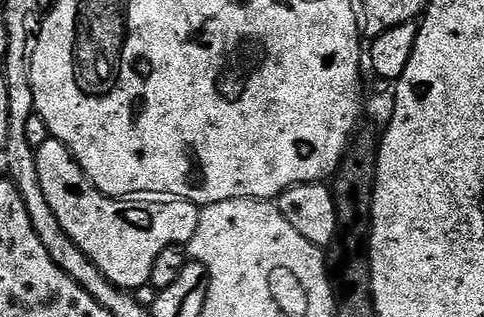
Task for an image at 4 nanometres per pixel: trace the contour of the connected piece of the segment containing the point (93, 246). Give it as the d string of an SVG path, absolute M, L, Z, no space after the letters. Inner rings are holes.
M50 139L35 151L46 201L62 228L90 263L116 287L140 288L152 276L160 255L175 244L187 246L198 230L200 208L177 198L117 198L99 192L60 140Z

